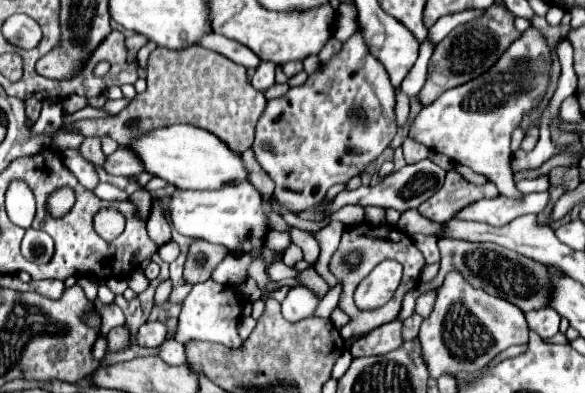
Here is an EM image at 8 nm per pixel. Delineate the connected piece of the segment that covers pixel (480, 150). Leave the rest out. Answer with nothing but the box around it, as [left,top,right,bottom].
[408,26,552,198]

